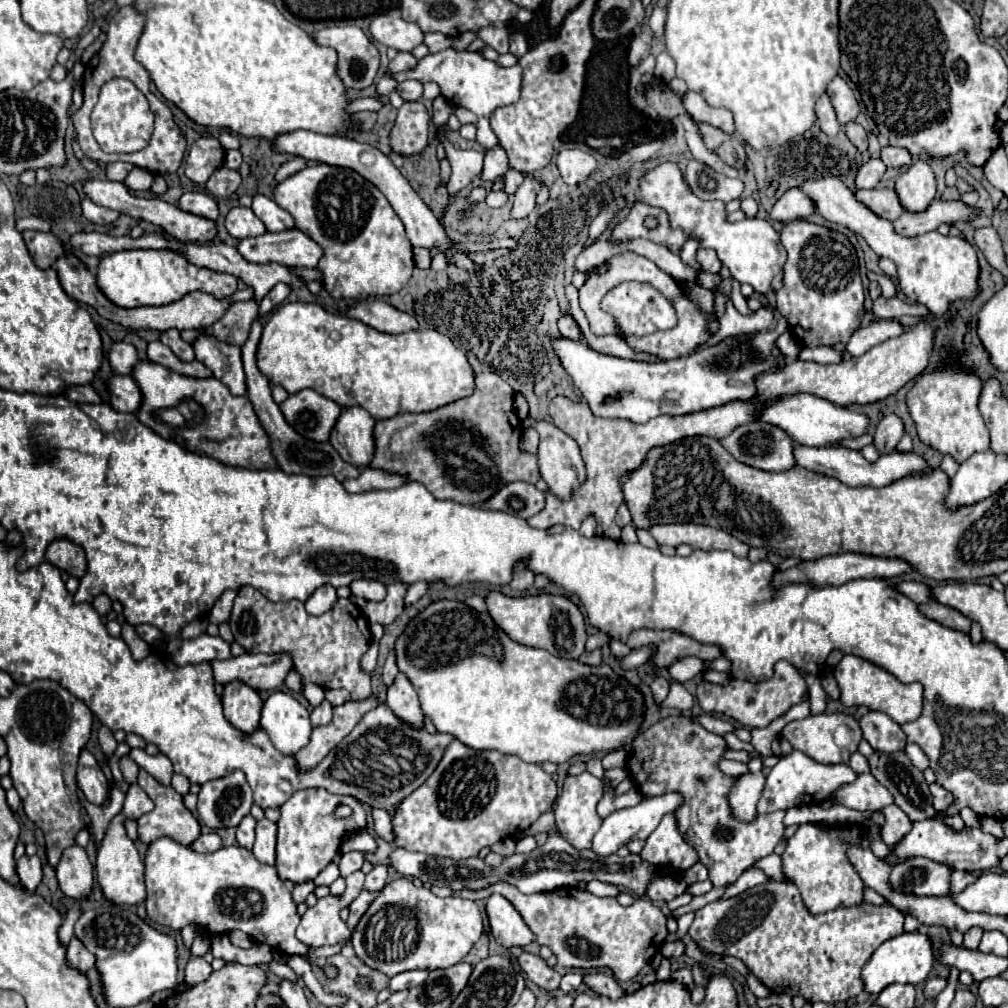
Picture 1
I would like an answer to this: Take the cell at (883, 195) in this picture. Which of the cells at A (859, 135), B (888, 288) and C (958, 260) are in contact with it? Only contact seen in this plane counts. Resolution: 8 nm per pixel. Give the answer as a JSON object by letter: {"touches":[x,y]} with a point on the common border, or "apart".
{"A":"apart","B":"apart","C":{"touches":[871,208]}}

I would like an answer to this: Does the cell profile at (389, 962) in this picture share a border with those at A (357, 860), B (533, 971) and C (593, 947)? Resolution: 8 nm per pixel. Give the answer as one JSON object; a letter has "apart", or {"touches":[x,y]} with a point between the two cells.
{"A":"apart","B":"apart","C":{"touches":[465,897]}}

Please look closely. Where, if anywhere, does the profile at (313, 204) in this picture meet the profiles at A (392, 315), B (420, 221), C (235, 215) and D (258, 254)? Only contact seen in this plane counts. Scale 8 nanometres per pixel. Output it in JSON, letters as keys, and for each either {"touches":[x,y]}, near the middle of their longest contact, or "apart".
{"A":{"touches":[366,299]},"B":{"touches":[378,189]},"C":"apart","D":{"touches":[312,241]}}

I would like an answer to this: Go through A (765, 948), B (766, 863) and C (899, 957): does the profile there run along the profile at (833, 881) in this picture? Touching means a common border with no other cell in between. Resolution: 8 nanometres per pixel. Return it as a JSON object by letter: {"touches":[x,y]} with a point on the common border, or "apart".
{"A":{"touches":[813,913]},"B":{"touches":[781,867]},"C":"apart"}

